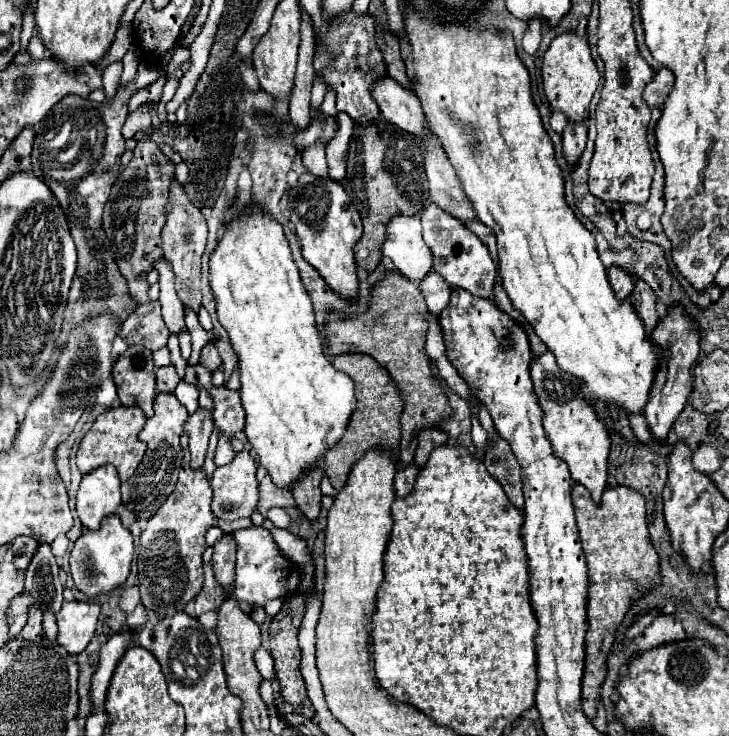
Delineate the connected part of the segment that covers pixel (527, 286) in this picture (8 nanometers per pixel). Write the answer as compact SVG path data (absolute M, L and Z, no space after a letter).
M404 7L404 21L406 39L400 39L400 49L406 73L416 77L414 93L422 101L432 131L442 139L476 217L496 233L498 269L512 305L524 315L542 343L550 347L558 367L580 381L586 401L604 403L606 407L616 405L626 415L642 413L664 351L646 335L644 323L636 315L630 299L620 301L616 297L608 283L606 267L598 257L594 235L566 203L564 179L554 157L554 145L532 101L528 69L516 55L512 35L458 25L446 29L436 21L422 19L412 7Z

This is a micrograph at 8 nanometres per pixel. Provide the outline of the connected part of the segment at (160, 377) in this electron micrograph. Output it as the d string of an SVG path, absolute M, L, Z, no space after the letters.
M168 365L168 367L158 367L156 369L156 389L158 391L174 391L174 387L178 385L180 377L176 373L176 367L174 365Z

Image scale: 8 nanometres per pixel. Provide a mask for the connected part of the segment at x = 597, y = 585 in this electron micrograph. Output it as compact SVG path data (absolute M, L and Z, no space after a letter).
M580 483L572 485L572 503L580 529L582 549L588 565L588 631L586 659L582 677L582 711L588 719L596 715L594 701L600 695L600 685L606 677L606 655L614 643L614 631L624 619L630 603L660 583L658 555L650 543L646 527L644 497L624 485L606 485L602 501L596 505L588 489Z

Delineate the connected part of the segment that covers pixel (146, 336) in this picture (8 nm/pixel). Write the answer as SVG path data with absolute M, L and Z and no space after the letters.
M142 303L122 323L120 335L128 345L144 345L150 351L158 351L168 343L168 329L164 325L160 303Z

